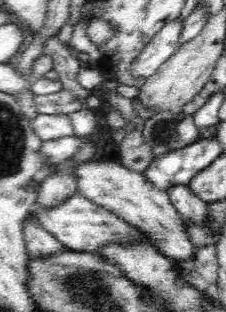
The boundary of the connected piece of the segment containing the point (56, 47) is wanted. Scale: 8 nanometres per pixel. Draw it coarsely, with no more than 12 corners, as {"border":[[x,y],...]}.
{"border":[[55,31],[45,40],[43,55],[52,59],[63,88],[84,104],[89,91],[75,80],[84,64],[71,55]]}

